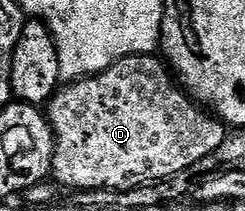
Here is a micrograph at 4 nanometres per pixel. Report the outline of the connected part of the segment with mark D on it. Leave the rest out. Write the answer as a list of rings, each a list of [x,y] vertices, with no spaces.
[[[154,55],[125,57],[95,77],[63,84],[50,98],[48,120],[54,128],[52,177],[59,186],[67,185],[73,191],[135,189],[137,185],[168,179],[168,175],[200,163],[204,155],[212,155],[224,143],[227,126],[183,90],[165,60],[156,58]]]

